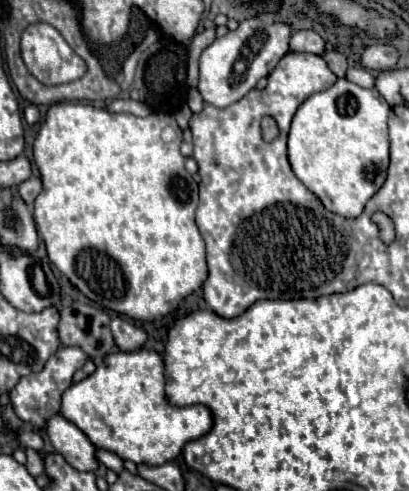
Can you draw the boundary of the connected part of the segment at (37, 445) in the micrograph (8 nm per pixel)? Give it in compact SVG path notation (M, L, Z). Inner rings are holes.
M18 434L16 436L18 438L18 444L22 446L22 448L34 448L34 450L40 450L42 448L42 438L40 438L40 434Z

